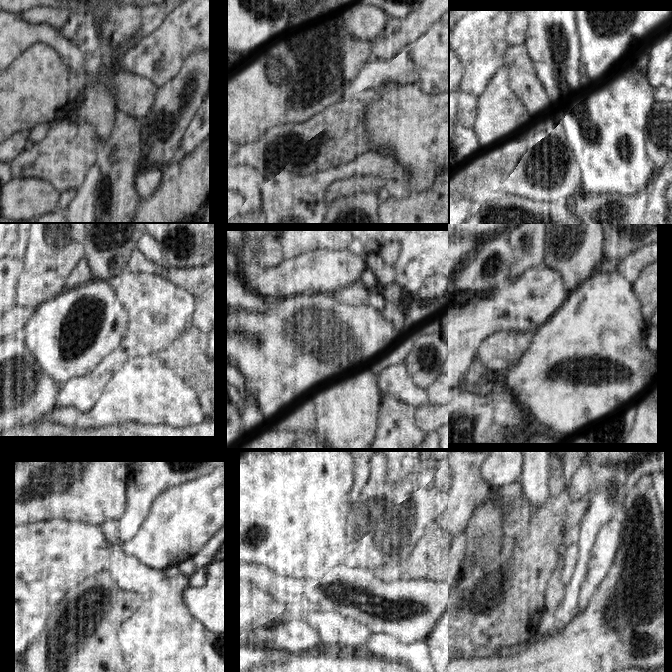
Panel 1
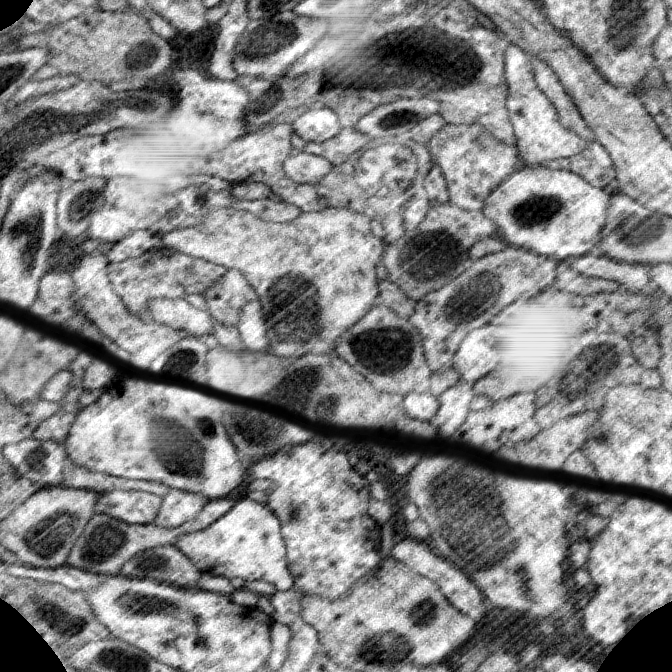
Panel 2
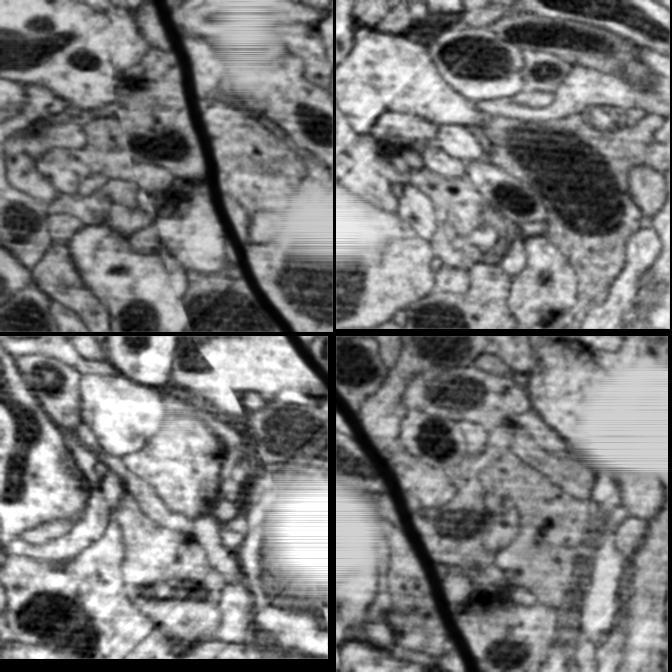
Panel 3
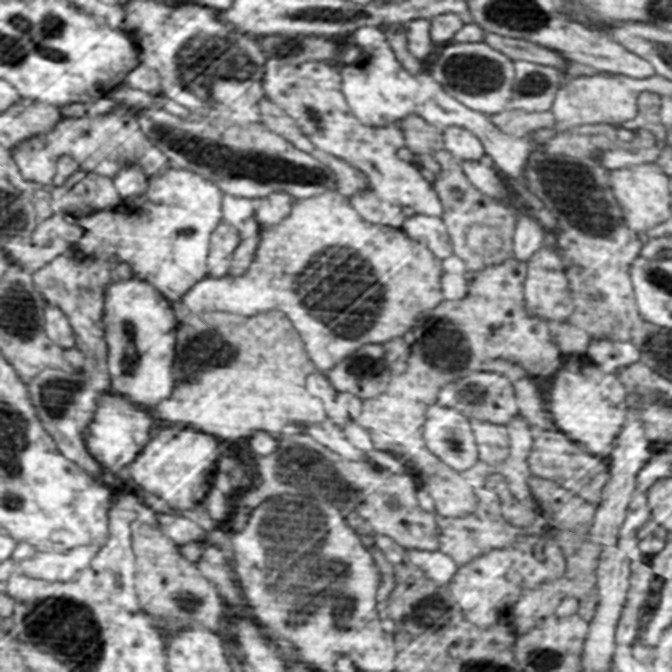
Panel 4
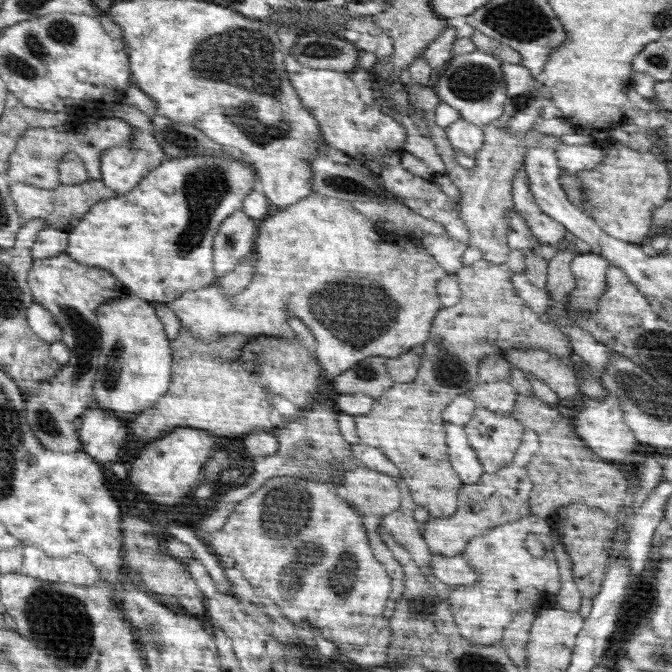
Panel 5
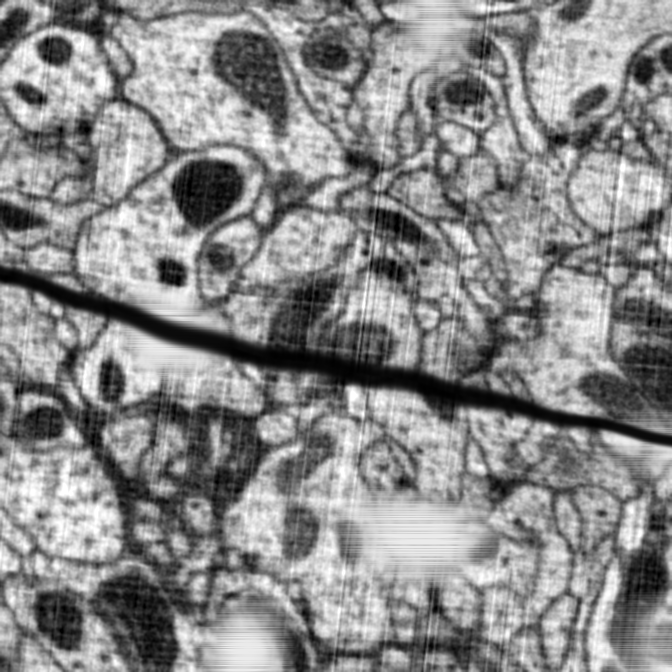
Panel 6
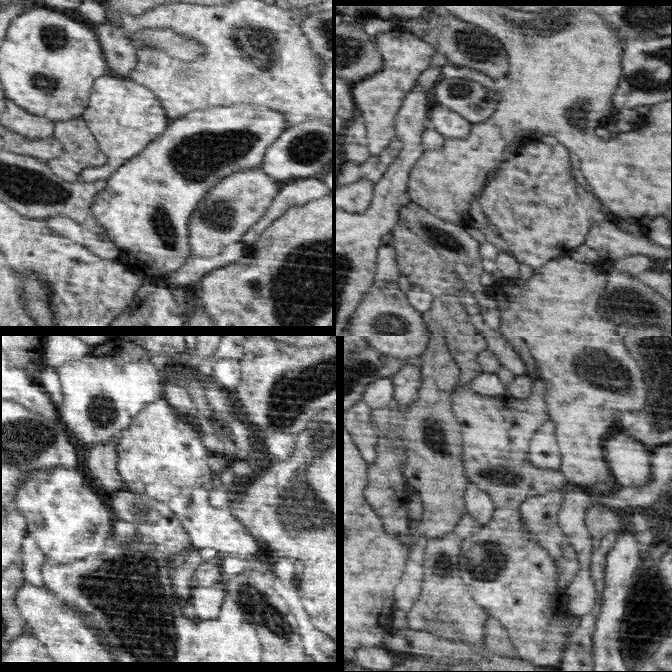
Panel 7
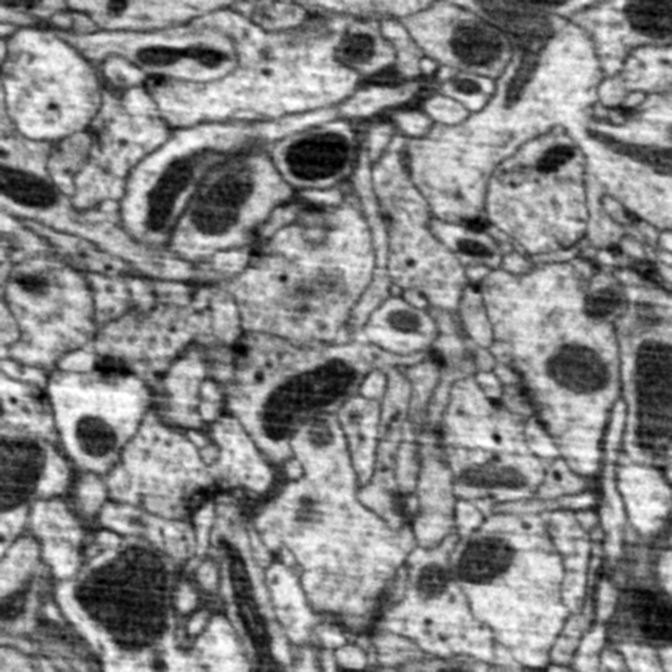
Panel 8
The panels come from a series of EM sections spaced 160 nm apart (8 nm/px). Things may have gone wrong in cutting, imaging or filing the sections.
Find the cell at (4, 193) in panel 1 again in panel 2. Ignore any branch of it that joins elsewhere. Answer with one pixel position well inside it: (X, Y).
(301, 167)

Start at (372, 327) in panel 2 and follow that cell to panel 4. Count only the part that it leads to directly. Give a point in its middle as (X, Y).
(365, 372)

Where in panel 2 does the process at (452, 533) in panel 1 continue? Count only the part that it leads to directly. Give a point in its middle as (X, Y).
(340, 149)

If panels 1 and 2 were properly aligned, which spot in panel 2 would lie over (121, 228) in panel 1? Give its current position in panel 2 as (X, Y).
(432, 243)

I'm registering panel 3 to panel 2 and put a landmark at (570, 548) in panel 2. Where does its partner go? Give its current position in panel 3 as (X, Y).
(344, 640)

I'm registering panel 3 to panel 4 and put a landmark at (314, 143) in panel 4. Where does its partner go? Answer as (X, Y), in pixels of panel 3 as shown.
(299, 138)

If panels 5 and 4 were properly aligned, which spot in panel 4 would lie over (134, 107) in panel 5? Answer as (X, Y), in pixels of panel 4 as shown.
(126, 102)

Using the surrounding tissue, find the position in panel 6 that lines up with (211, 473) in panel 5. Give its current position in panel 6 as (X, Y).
(216, 458)

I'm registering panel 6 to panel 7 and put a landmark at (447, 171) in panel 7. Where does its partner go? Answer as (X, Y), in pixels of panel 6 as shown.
(444, 178)

